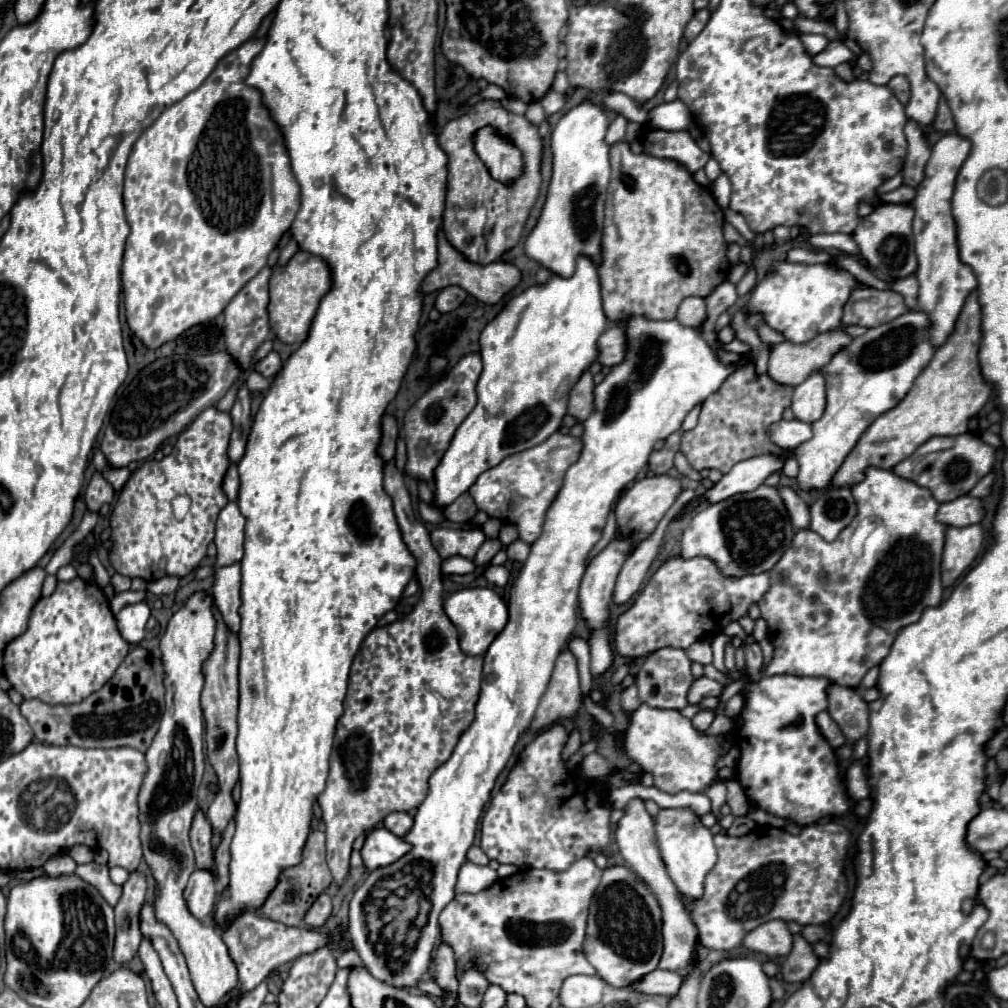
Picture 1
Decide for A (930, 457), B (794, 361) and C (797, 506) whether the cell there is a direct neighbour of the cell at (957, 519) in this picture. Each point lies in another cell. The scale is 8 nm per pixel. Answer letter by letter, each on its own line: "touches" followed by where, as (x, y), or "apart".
A: touches (953, 499)
B: apart
C: apart

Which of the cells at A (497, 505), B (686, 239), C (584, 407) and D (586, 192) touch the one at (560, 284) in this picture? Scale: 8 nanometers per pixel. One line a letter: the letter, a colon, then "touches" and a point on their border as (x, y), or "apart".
A: touches (510, 454)
B: touches (601, 294)
C: touches (571, 389)
D: touches (574, 265)

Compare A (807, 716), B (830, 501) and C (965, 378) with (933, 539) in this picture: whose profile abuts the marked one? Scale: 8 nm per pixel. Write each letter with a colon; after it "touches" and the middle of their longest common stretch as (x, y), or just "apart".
A: touches (797, 676)
B: touches (845, 527)
C: touches (867, 469)

